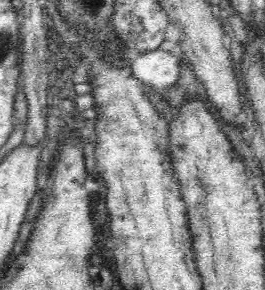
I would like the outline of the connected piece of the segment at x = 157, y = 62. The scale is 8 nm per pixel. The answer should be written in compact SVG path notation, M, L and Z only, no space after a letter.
M155 51L135 57L129 67L132 75L154 88L167 91L175 89L181 81L182 54L177 51Z

